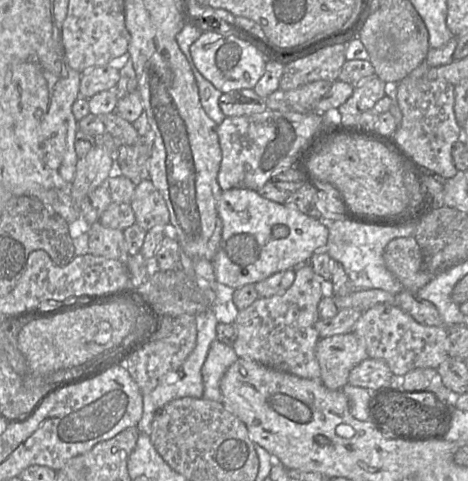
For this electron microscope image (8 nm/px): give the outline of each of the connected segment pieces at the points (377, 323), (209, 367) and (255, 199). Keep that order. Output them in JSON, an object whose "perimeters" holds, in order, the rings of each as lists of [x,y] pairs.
{"perimeters":[[[[377,304],[363,312],[352,332],[364,343],[368,356],[384,360],[396,379],[416,368],[437,369],[448,357],[447,328],[421,324],[396,304]]],[[[215,339],[202,367],[203,398],[222,403],[220,382],[227,369],[238,359],[234,347]]],[[[251,189],[222,191],[217,212],[222,221],[222,238],[212,265],[216,281],[233,289],[306,264],[313,254],[324,250],[327,244],[329,230],[323,219],[266,199]]]]}

